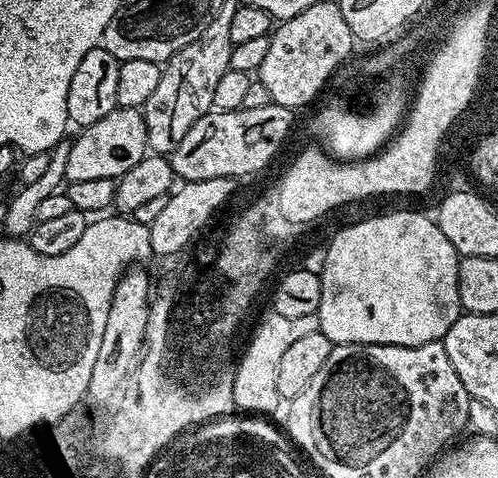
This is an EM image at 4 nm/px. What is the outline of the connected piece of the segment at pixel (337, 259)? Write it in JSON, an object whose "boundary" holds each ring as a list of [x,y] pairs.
{"boundary":[[[382,213],[379,217],[370,217],[367,221],[358,221],[347,229],[342,229],[334,237],[334,242],[325,250],[326,262],[320,274],[322,279],[322,294],[320,295],[320,307],[316,314],[318,327],[328,339],[335,345],[423,345],[433,341],[442,341],[447,331],[456,323],[460,316],[462,294],[459,292],[458,262],[460,254],[448,243],[448,239],[442,234],[441,229],[433,220],[430,221],[422,213]]]}

